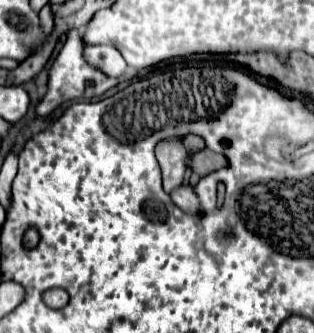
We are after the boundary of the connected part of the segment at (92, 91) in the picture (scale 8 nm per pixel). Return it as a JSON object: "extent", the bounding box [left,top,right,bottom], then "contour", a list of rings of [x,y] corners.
{"extent":[37,29,119,115],"contour":[[[71,29],[67,33],[67,41],[61,49],[61,53],[57,55],[51,71],[49,71],[49,89],[45,93],[45,97],[41,99],[41,103],[37,105],[37,113],[39,115],[49,115],[53,109],[57,109],[61,103],[71,101],[71,99],[93,99],[103,95],[107,89],[115,87],[119,83],[119,77],[105,77],[105,73],[101,73],[101,69],[93,69],[93,65],[89,65],[89,61],[85,61],[85,41],[81,37],[79,29]]]}

